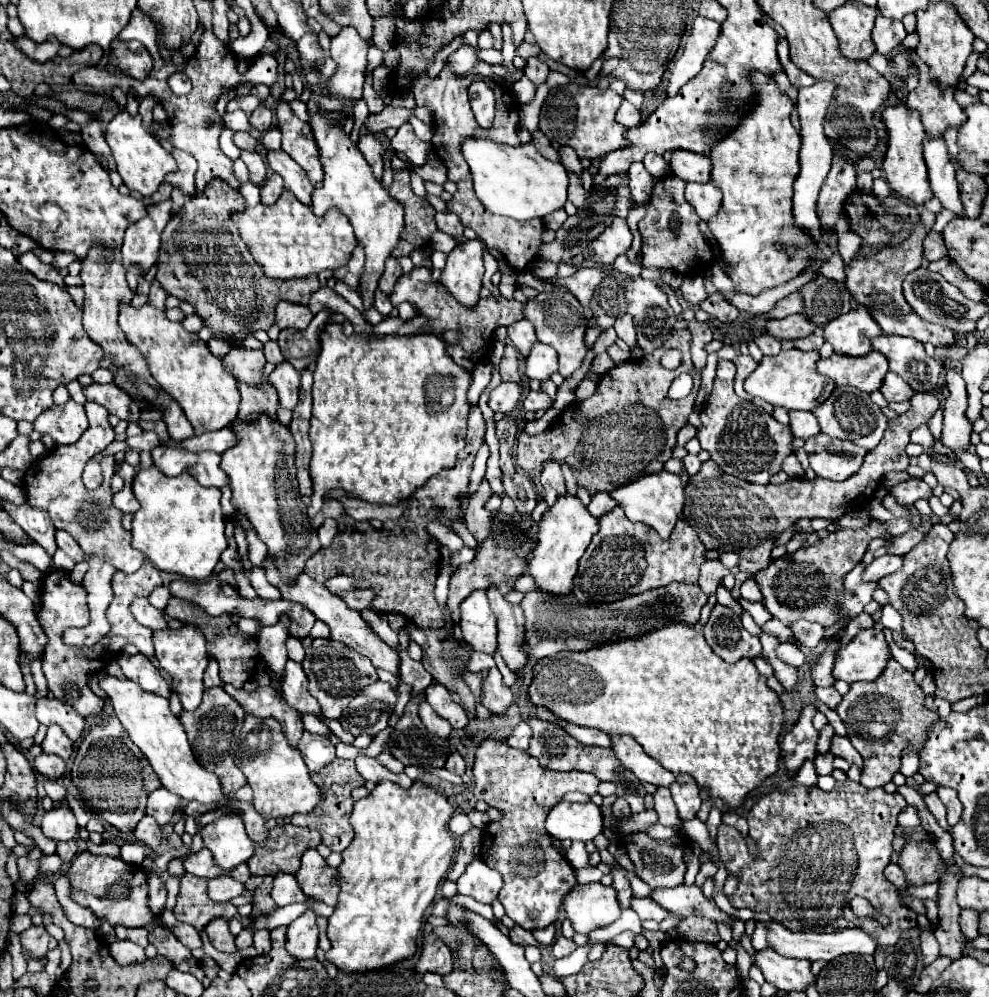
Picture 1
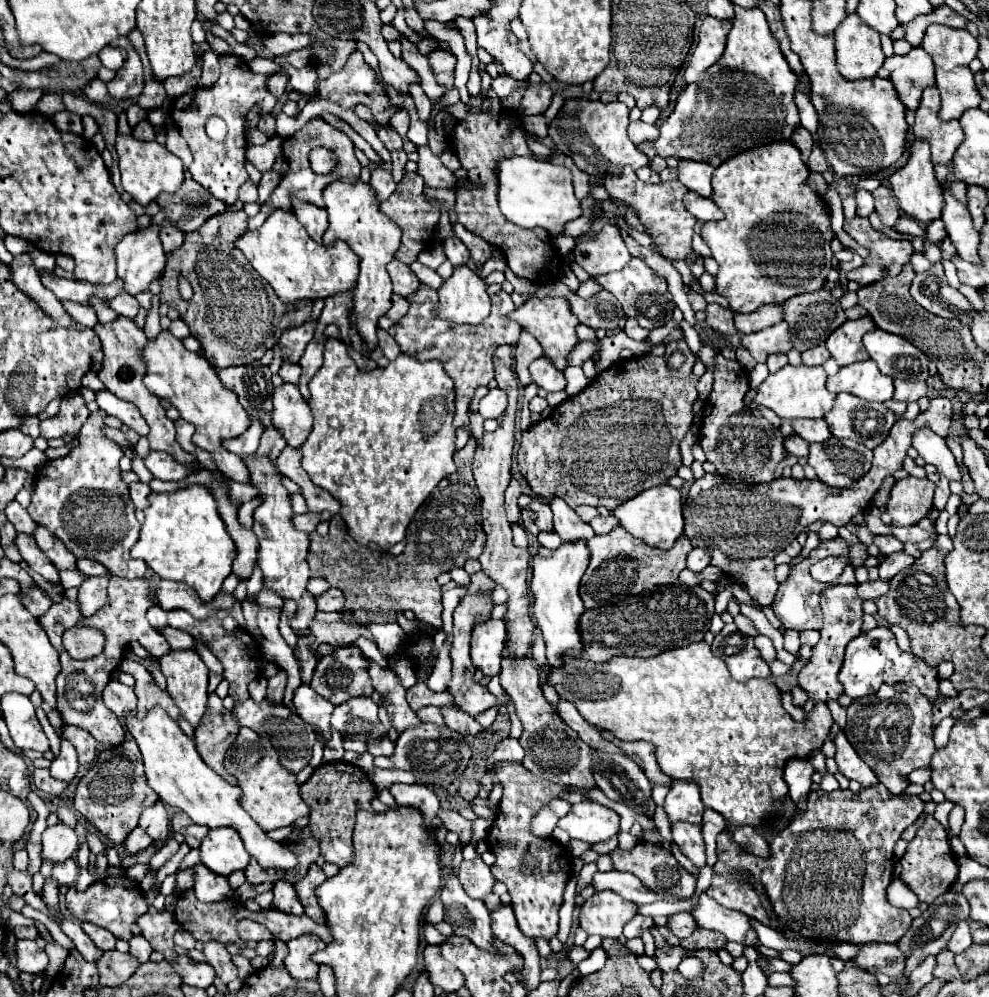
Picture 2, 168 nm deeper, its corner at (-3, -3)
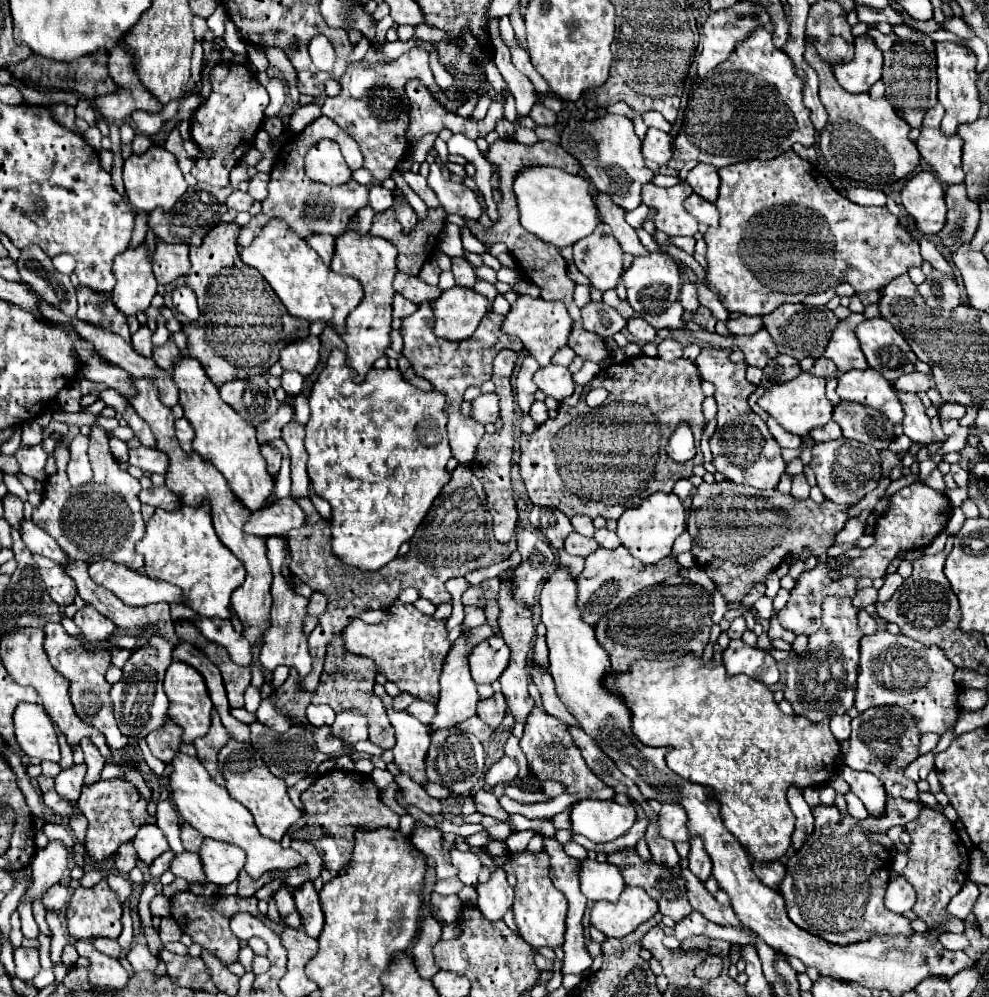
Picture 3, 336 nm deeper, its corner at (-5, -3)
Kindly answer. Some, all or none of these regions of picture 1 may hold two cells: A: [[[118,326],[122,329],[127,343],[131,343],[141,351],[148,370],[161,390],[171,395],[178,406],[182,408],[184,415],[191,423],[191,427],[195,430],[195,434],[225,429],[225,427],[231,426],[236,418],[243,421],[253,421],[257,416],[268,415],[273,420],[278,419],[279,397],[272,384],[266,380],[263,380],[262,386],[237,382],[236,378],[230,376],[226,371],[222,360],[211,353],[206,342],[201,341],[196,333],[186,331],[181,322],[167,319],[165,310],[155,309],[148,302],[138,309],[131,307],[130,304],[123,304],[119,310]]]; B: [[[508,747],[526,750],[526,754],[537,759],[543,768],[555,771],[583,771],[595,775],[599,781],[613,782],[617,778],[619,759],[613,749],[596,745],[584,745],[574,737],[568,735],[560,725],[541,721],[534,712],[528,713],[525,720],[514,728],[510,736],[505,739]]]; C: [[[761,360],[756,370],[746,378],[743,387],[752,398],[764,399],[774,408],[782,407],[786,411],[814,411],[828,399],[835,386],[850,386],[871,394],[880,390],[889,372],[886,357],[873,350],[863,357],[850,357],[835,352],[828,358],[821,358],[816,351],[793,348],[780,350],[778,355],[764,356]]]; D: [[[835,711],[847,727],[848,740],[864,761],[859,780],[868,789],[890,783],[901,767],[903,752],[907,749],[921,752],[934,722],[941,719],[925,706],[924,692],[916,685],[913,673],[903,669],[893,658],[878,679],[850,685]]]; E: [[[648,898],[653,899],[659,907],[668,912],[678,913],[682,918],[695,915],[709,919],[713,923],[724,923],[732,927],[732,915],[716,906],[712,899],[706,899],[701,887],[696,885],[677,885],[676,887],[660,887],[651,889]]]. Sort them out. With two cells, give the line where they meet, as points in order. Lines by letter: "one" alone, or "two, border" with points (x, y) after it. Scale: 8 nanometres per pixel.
A: two, border (237, 382), (238, 394), (240, 396), (236, 413), (237, 417)
B: two, border (526, 719), (531, 731), (527, 750)
C: two, border (821, 358), (816, 363), (816, 369), (835, 385)
D: one
E: one

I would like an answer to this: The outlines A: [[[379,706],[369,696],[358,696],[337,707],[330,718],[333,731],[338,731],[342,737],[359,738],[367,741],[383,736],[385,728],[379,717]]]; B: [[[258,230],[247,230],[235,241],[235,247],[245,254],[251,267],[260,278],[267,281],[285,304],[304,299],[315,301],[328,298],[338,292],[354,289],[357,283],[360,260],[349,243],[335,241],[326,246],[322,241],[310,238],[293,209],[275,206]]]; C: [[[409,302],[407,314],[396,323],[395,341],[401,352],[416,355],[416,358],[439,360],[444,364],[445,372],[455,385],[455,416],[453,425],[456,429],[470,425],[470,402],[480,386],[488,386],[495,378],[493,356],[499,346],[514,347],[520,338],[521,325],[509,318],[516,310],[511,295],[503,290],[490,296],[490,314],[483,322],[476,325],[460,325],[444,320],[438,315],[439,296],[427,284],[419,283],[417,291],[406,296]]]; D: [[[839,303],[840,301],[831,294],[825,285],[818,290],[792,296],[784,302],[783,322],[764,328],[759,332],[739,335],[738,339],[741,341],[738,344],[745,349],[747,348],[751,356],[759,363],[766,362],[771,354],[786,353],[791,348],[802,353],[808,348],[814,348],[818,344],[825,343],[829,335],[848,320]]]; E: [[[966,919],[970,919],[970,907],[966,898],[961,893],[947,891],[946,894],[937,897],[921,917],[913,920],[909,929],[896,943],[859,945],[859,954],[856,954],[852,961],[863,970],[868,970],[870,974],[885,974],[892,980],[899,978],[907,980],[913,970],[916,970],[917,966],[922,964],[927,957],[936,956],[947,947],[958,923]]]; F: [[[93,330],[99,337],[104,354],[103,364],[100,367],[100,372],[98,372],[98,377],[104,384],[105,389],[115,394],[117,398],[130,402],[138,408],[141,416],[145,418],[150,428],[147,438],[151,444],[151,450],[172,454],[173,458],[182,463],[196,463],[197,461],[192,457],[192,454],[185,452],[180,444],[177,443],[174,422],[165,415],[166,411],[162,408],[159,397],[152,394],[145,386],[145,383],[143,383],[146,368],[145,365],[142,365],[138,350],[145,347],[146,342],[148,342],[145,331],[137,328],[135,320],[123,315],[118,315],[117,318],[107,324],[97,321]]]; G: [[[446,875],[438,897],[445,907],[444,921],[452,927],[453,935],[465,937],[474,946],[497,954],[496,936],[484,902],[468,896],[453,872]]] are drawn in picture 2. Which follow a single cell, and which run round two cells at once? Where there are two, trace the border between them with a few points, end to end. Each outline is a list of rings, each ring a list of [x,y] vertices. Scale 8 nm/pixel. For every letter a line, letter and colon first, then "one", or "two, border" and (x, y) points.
A: one
B: one
C: one
D: two, border (784, 322), (789, 326), (793, 347)
E: two, border (896, 943), (898, 950), (904, 958), (903, 975), (905, 977)
F: one
G: one

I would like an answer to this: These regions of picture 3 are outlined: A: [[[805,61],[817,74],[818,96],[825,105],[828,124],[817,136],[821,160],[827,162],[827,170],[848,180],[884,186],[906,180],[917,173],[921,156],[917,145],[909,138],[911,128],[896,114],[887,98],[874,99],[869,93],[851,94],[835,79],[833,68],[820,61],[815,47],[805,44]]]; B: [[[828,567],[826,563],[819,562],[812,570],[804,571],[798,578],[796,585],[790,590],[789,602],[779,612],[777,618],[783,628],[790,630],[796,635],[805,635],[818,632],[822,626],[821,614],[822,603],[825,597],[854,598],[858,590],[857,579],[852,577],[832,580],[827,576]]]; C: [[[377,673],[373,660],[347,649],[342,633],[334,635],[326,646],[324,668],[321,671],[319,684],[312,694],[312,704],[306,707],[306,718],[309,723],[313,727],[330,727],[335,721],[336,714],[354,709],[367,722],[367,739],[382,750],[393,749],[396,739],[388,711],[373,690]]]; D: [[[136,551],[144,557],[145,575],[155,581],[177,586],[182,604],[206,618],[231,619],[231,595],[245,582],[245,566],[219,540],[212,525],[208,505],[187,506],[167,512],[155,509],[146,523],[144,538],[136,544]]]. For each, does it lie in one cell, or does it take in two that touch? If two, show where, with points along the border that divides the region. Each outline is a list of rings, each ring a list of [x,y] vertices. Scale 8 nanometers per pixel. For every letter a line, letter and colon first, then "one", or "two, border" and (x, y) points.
A: one
B: one
C: two, border (312, 703), (315, 701), (327, 704), (336, 713)
D: one

